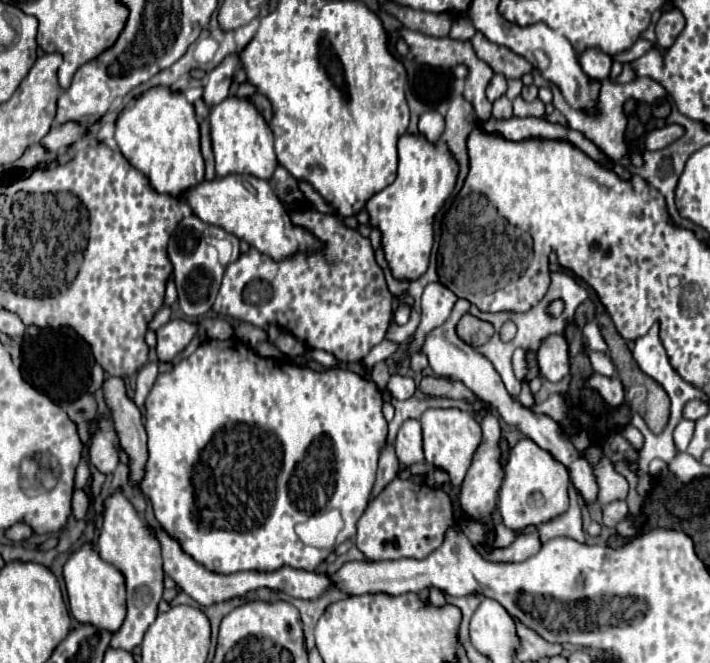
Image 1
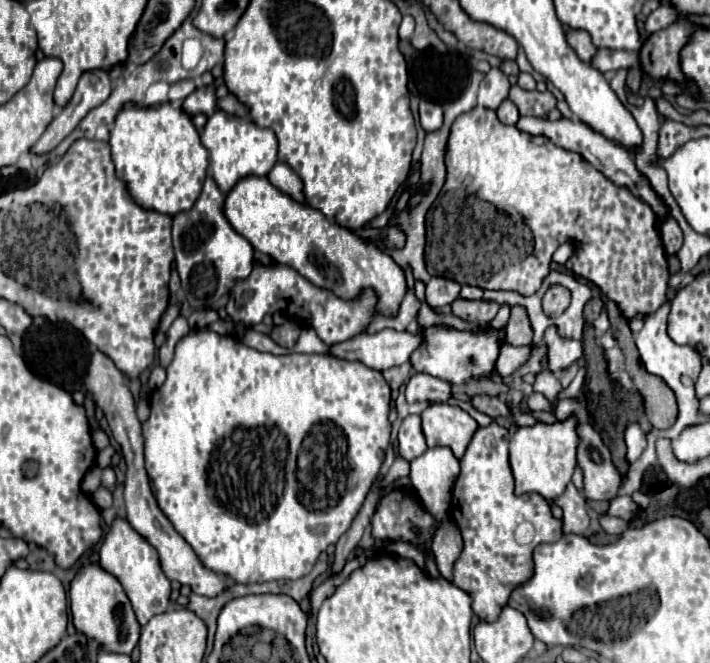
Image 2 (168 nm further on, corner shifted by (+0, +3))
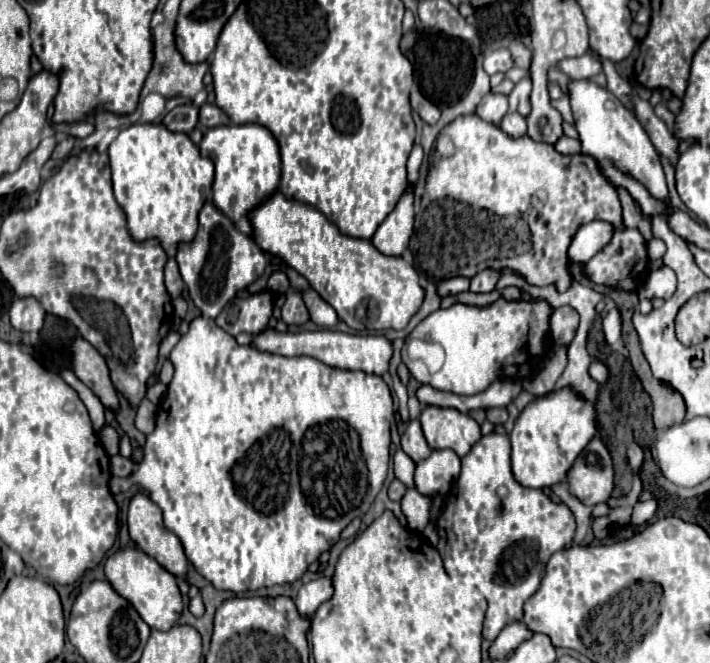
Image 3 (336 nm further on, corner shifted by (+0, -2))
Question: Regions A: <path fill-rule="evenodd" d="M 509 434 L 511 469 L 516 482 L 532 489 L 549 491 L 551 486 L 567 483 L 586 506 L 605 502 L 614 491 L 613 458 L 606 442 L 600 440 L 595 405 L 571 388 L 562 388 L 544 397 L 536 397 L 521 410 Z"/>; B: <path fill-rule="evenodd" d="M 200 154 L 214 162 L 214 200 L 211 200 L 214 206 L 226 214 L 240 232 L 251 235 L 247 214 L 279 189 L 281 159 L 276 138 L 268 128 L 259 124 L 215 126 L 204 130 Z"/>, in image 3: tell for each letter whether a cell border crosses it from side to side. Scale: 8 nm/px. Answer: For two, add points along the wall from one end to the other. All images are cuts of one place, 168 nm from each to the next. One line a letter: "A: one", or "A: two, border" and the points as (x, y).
A: two, border (598, 435), (595, 435), (586, 444), (573, 461), (571, 468), (567, 472), (567, 482)
B: one

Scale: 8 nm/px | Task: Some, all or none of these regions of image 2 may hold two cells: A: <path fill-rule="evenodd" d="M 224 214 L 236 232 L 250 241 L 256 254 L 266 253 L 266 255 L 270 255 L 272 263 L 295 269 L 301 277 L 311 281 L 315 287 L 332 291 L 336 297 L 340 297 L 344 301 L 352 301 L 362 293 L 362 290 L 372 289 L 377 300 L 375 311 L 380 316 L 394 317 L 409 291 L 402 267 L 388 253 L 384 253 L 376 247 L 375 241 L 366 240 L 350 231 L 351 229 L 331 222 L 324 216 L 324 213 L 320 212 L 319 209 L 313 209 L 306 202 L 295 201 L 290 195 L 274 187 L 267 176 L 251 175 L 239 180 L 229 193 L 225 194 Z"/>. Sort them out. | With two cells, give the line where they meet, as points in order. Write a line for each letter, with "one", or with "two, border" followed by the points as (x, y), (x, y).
A: one

